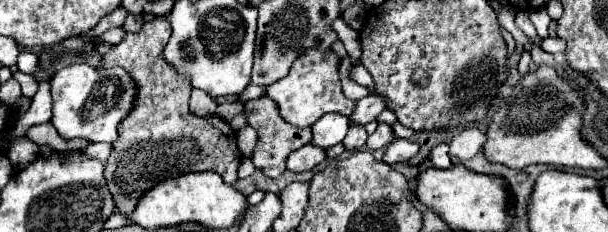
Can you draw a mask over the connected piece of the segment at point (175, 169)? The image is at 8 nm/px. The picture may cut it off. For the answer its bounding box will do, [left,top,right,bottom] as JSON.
[96,16,242,216]

